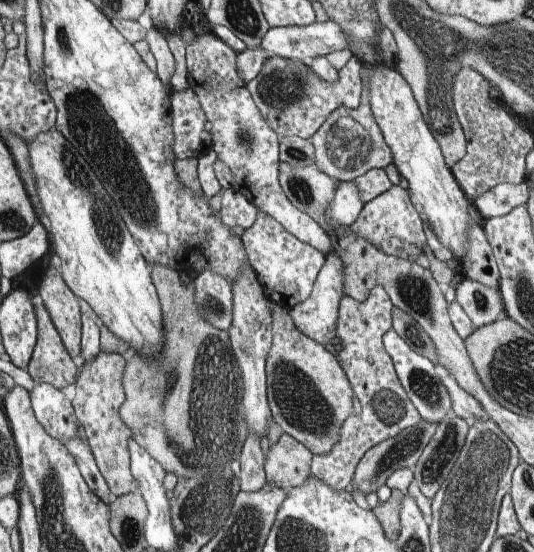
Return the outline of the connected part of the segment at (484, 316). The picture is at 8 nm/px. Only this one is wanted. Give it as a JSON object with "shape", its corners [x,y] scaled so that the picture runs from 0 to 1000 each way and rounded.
{"shape":[[[869,502],[852,525],[854,549],[873,565],[891,594],[948,571],[936,524],[931,529],[886,505]]]}

